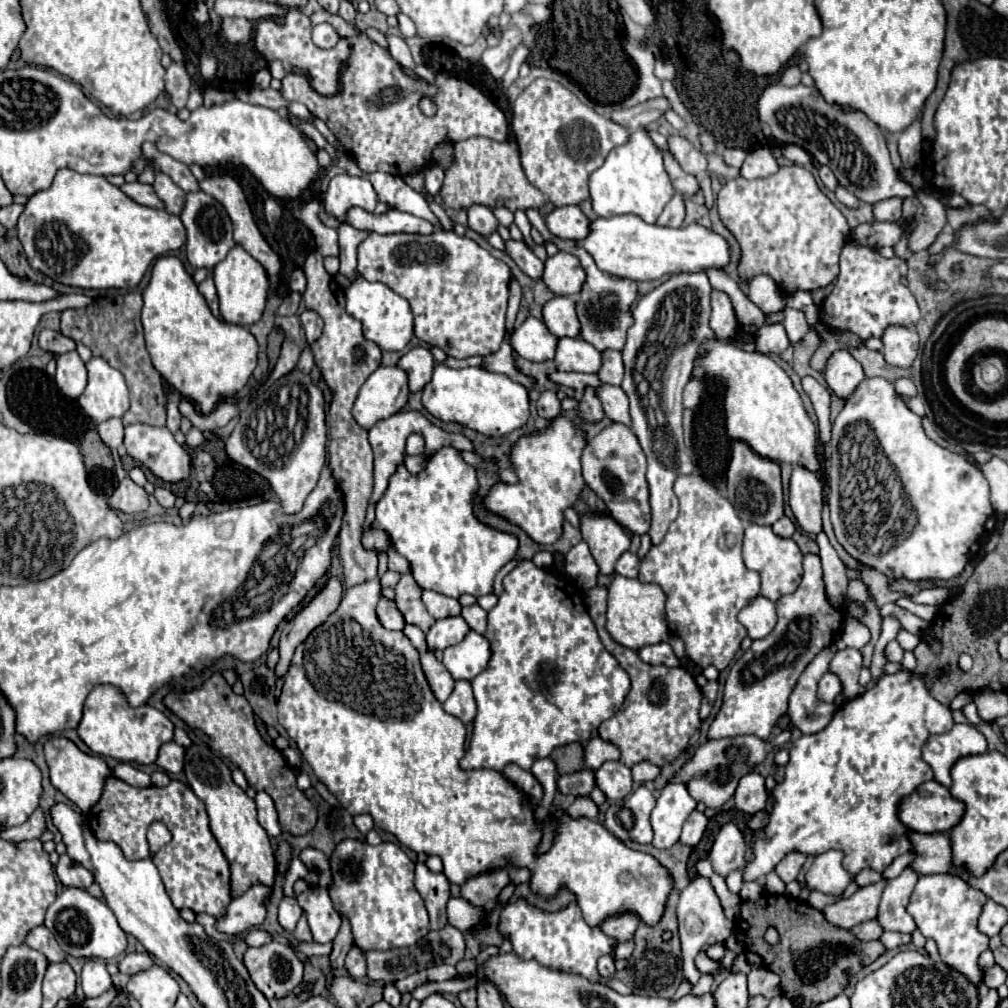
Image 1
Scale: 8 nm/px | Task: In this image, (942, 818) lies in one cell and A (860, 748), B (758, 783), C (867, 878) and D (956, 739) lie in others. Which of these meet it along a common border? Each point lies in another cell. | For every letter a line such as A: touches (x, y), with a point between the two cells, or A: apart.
A: touches (901, 801)
B: apart
C: apart
D: touches (940, 783)

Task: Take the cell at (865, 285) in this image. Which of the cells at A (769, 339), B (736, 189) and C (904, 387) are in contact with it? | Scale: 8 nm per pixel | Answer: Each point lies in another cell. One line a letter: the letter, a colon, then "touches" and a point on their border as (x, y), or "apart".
A: apart
B: touches (839, 259)
C: apart

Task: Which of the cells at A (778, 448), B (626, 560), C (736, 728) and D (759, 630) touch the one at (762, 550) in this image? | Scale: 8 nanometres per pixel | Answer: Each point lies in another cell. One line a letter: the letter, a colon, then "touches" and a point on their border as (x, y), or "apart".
A: apart
B: apart
C: touches (799, 582)
D: touches (766, 597)

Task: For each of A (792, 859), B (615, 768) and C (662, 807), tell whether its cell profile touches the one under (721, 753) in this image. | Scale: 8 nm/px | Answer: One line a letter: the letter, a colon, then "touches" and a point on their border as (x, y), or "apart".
A: apart
B: apart
C: touches (686, 788)

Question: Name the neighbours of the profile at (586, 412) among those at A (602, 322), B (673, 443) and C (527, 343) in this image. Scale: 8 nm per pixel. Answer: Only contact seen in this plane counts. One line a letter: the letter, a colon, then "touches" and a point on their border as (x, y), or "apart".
A: apart
B: apart
C: apart

